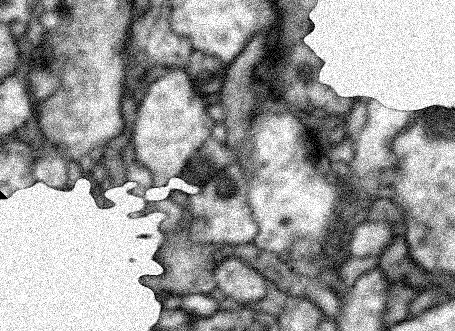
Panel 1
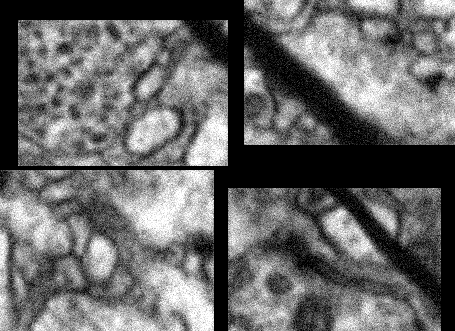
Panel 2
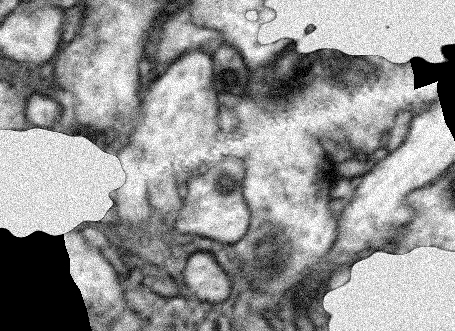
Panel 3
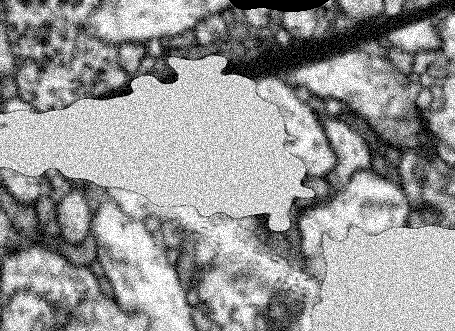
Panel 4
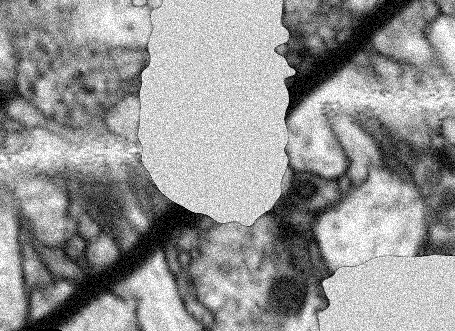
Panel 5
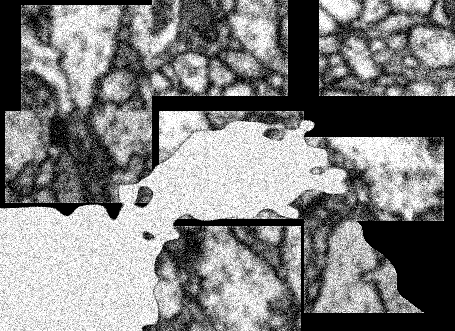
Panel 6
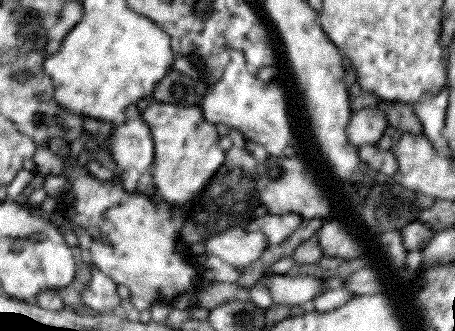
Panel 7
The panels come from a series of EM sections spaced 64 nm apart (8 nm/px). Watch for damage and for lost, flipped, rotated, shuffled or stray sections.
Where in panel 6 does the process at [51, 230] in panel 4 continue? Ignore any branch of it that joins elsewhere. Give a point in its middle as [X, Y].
[133, 103]

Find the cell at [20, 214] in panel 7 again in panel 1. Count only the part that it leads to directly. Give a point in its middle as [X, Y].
[0, 111]

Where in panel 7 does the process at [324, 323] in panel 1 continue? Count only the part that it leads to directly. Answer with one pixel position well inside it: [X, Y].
[416, 235]

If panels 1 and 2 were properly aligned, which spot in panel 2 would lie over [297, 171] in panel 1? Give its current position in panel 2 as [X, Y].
[192, 219]

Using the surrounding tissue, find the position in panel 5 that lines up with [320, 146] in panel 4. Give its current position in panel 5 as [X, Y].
[333, 148]

